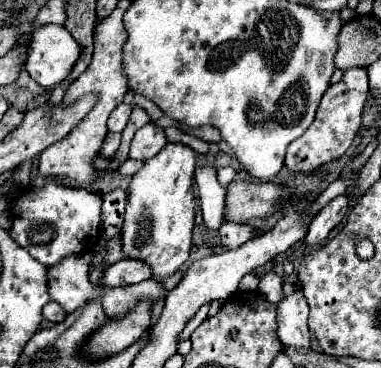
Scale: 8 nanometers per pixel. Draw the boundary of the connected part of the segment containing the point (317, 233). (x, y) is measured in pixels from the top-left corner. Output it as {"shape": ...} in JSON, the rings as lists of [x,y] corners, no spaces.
{"shape":[[[339,194],[337,198],[333,198],[333,200],[313,218],[313,222],[311,222],[309,230],[307,230],[307,236],[305,236],[305,242],[307,242],[307,244],[311,244],[311,246],[319,244],[321,240],[325,240],[325,238],[331,234],[331,230],[333,230],[335,226],[341,224],[341,220],[345,220],[345,216],[347,216],[347,200],[349,200],[347,194]]]}

